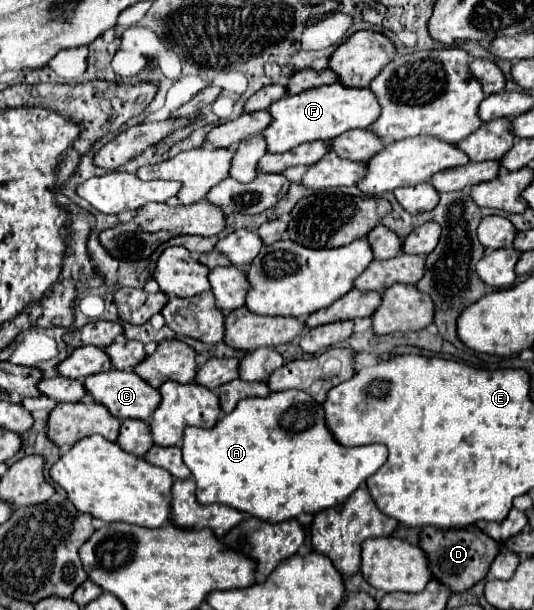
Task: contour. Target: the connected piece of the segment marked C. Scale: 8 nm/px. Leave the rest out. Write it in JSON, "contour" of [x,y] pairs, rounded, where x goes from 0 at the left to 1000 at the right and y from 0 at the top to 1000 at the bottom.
{"contour":[[[197,608],[197,611],[178,611],[167,615],[159,621],[159,638],[163,644],[174,651],[174,657],[197,664],[212,684],[219,687],[264,687],[264,690],[279,690],[283,674],[290,674],[290,667],[298,664],[298,641],[287,638],[283,631],[268,628],[268,621],[260,621],[260,615],[253,615],[249,608]]]}

